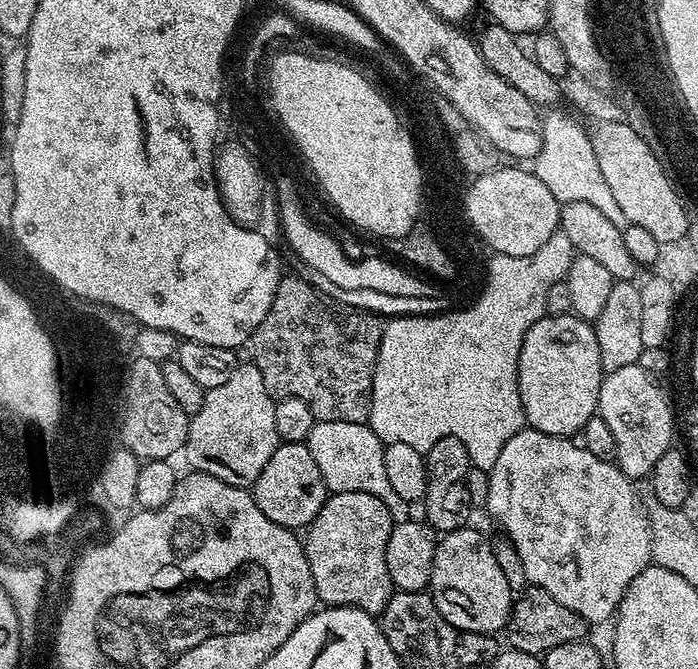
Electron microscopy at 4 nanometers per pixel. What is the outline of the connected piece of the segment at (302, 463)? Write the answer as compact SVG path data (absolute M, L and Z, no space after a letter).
M304 442L280 443L274 450L270 462L266 462L266 470L258 474L250 491L256 499L258 510L262 510L262 514L266 514L270 522L293 530L307 529L330 495L328 487L324 485L322 470L318 470L314 457Z

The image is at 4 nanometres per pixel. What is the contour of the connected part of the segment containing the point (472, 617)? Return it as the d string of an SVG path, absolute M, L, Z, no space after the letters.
M459 528L453 532L445 532L437 539L434 550L434 566L432 567L432 582L430 591L432 600L438 606L442 618L450 622L463 632L473 632L474 634L500 634L507 629L508 619L512 613L514 603L514 593L510 585L506 582L506 577L498 566L498 558L493 541L488 541L489 537L478 530Z

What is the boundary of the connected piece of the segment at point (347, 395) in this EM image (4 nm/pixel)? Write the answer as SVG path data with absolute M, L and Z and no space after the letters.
M285 275L270 302L270 310L266 310L266 318L256 327L250 343L254 348L255 364L262 370L262 382L266 382L266 390L270 390L273 398L302 398L317 421L363 424L372 405L372 375L381 331L381 321L373 313L352 308L346 302L335 304L302 277Z

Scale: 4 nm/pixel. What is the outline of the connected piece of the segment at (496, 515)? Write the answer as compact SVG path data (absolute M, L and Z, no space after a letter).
M523 427L506 446L502 446L502 454L498 454L498 462L494 462L489 478L489 498L486 509L491 519L501 524L508 531L507 539L511 541L513 547L518 552L518 557L525 566L526 578L529 585L546 590L550 598L558 598L562 606L574 610L589 625L600 624L603 620L611 621L615 617L619 607L620 599L624 596L624 591L630 586L630 582L642 569L648 567L652 559L652 535L648 529L648 518L645 505L640 504L636 497L636 488L631 479L620 471L619 467L612 460L599 460L590 454L590 450L583 448L575 439L562 436L551 436L542 434L537 428Z

